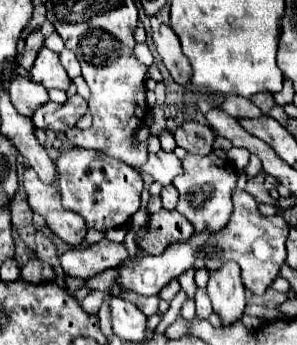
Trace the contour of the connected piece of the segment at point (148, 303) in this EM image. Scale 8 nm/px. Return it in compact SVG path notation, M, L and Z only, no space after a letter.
M121 291L119 295L121 295L121 299L137 305L147 317L151 317L151 315L157 313L159 297L145 297L145 295L139 295L139 293L135 293L135 291Z

